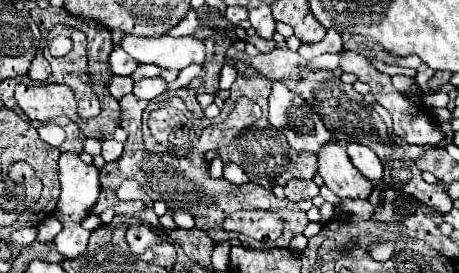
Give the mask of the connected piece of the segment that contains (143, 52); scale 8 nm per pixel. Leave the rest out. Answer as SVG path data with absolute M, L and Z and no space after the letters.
M126 36L122 48L140 64L158 64L162 68L182 70L190 64L204 64L206 44L196 36Z

